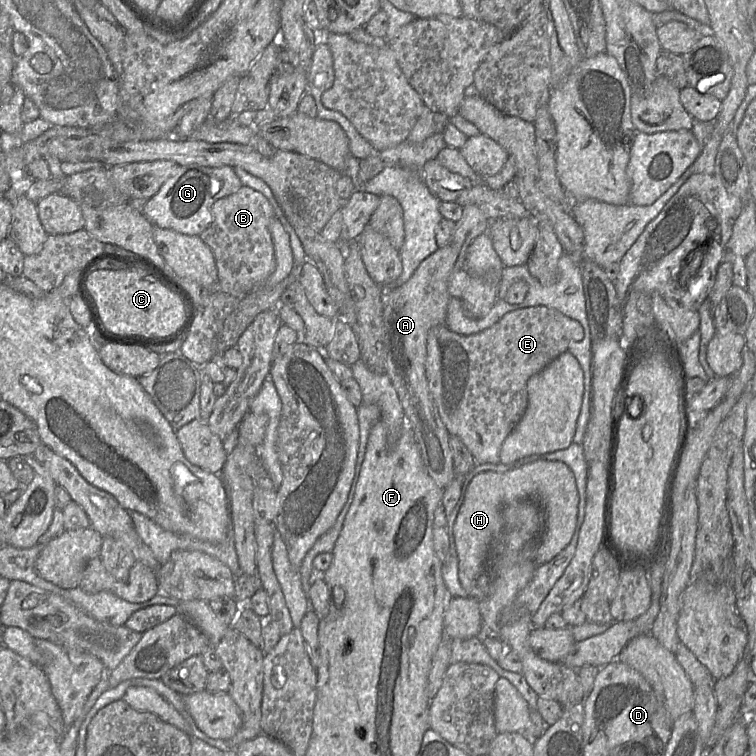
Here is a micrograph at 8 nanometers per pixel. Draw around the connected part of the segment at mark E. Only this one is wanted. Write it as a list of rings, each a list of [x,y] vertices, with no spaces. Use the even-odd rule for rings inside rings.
[[[546,306],[516,309],[505,314],[492,327],[475,334],[461,335],[445,324],[429,330],[426,357],[429,391],[448,432],[460,438],[477,464],[501,463],[501,446],[522,419],[528,405],[529,378],[568,351],[571,342],[581,341],[583,337],[584,329],[578,321]]]

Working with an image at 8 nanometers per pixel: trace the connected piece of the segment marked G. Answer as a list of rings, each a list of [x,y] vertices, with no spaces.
[[[178,165],[176,172],[146,201],[142,213],[154,226],[186,235],[200,235],[212,222],[214,202],[235,193],[241,186],[242,182],[231,166]]]

